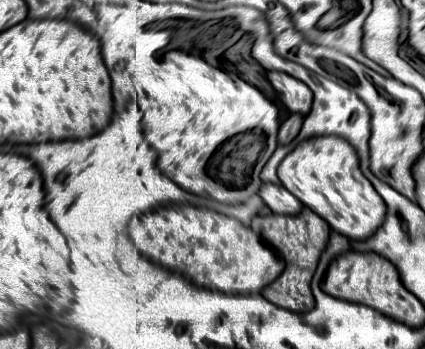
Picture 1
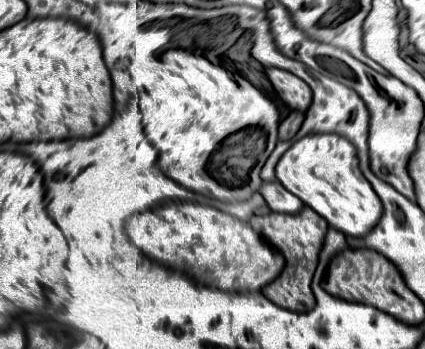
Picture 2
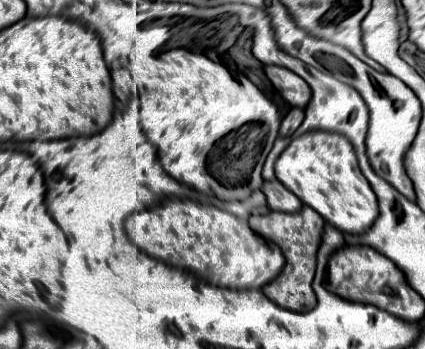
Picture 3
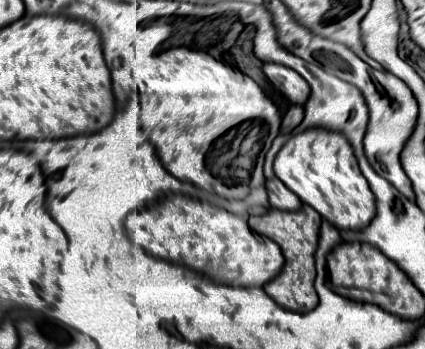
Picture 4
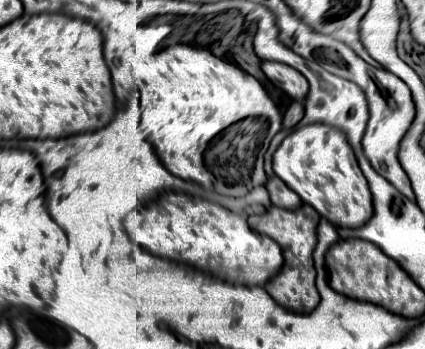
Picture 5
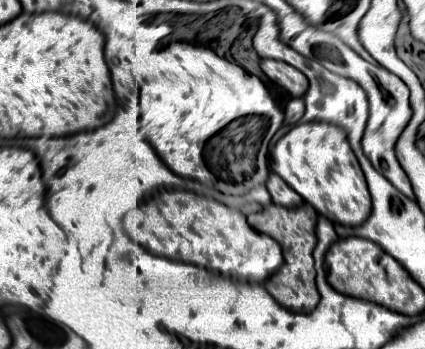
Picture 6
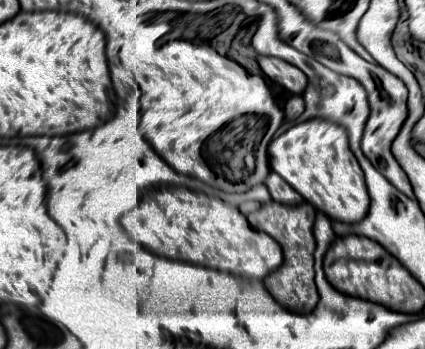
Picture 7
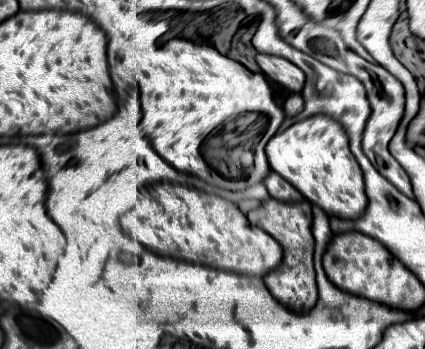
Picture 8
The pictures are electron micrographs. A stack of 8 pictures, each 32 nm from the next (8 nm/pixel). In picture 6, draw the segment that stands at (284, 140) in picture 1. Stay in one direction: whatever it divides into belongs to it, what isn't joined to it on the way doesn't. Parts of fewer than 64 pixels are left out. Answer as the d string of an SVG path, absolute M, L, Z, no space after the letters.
M292 98L286 106L286 112L284 112L284 124L292 126L296 124L304 114L304 100L302 98Z

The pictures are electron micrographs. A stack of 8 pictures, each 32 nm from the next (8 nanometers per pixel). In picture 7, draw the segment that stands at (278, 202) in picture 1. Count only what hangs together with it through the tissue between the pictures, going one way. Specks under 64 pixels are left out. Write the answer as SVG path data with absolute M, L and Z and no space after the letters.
M270 172L268 180L266 180L266 188L270 190L270 196L272 196L274 202L290 204L290 206L304 202L304 198L286 180L282 180L276 172Z

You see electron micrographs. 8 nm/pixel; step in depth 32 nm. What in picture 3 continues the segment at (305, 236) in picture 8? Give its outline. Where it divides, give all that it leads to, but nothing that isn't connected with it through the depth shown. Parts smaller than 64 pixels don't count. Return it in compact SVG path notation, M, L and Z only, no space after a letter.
M304 206L296 214L270 212L266 216L252 216L250 218L250 228L256 234L272 240L282 250L282 254L286 258L286 266L282 268L280 276L262 288L262 292L274 304L278 304L286 310L294 310L294 312L308 312L316 306L316 294L312 290L312 278L314 278L314 270L316 270L316 252L318 252L320 242L322 242L324 224L326 224L324 218L318 216L318 212L308 208L308 206Z

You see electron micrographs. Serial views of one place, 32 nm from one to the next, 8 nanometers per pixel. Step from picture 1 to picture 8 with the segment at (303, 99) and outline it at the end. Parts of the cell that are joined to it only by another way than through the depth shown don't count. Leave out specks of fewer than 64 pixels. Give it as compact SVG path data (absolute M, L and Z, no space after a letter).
M258 54L256 62L270 80L286 86L290 92L302 92L306 76L304 76L304 72L300 68L292 66L288 60L280 58L280 56Z

